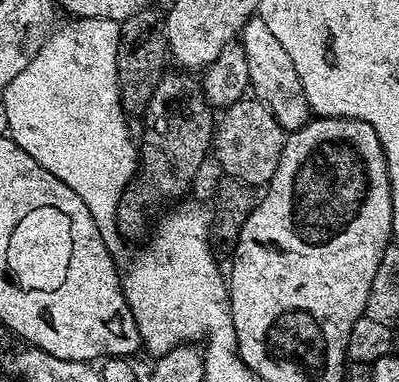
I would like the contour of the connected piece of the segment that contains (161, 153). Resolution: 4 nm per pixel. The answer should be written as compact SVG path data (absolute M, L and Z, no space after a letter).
M165 73L161 77L142 114L144 143L142 139L138 147L136 178L128 184L116 214L116 226L121 236L138 238L144 230L149 230L148 218L152 214L155 216L163 203L175 204L183 200L187 196L184 194L191 189L204 158L207 155L209 158L213 150L217 116L204 96L201 80L192 73L180 74L184 75Z

